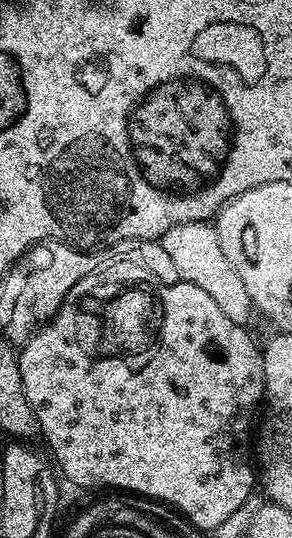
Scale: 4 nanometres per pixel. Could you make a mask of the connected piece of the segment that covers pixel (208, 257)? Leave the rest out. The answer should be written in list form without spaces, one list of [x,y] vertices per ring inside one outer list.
[[[187,222],[179,223],[173,229],[169,229],[159,240],[163,244],[169,257],[176,263],[178,275],[182,282],[197,285],[199,289],[204,289],[213,301],[224,310],[229,321],[246,326],[249,323],[253,308],[251,298],[246,292],[245,285],[242,284],[241,277],[233,269],[232,263],[225,253],[221,252],[220,239],[212,224],[208,222]]]

